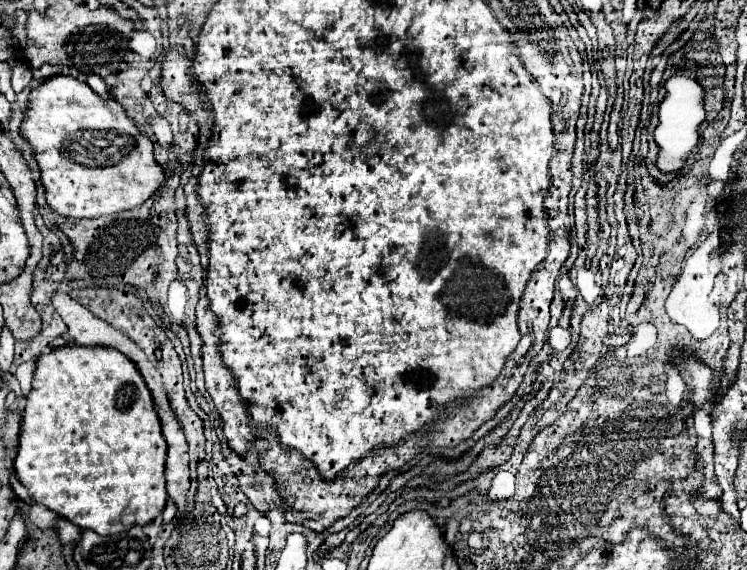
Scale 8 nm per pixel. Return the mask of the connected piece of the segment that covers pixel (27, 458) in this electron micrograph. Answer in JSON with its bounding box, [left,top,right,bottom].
[14,344,166,536]

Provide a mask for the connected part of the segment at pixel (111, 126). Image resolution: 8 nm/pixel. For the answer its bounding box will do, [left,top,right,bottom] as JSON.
[20,74,164,218]

